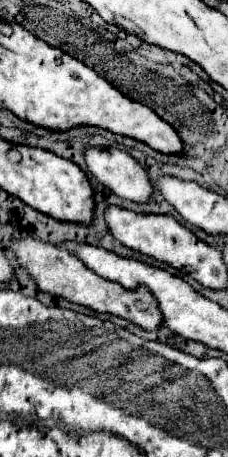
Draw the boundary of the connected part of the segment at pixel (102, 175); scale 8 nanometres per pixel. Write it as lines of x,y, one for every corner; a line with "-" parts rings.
91,148
85,152
85,162
89,174
119,198
137,204
151,202
155,186
131,154
117,148

